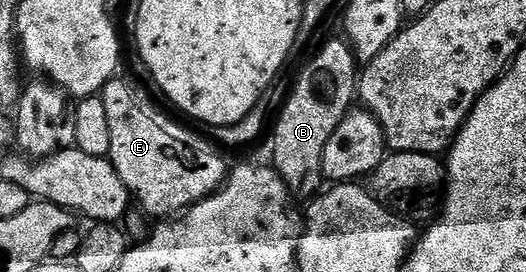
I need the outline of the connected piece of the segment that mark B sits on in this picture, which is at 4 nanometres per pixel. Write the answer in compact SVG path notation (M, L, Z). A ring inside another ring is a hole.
M329 37L324 45L303 63L304 71L297 76L288 98L286 94L283 99L278 117L270 130L271 165L296 196L300 194L312 196L321 189L322 152L326 148L326 140L334 136L334 128L342 124L342 120L348 111L353 109L358 98L356 55L352 53L351 46L343 37L336 37Z

